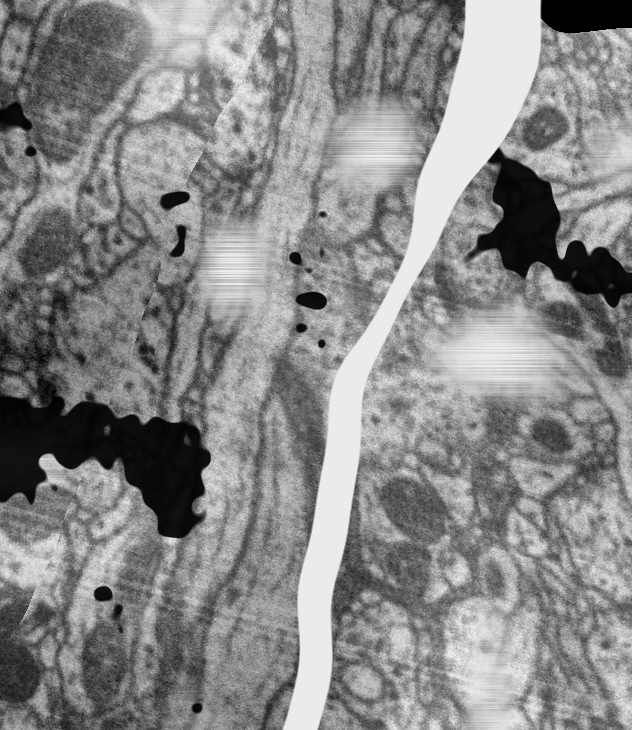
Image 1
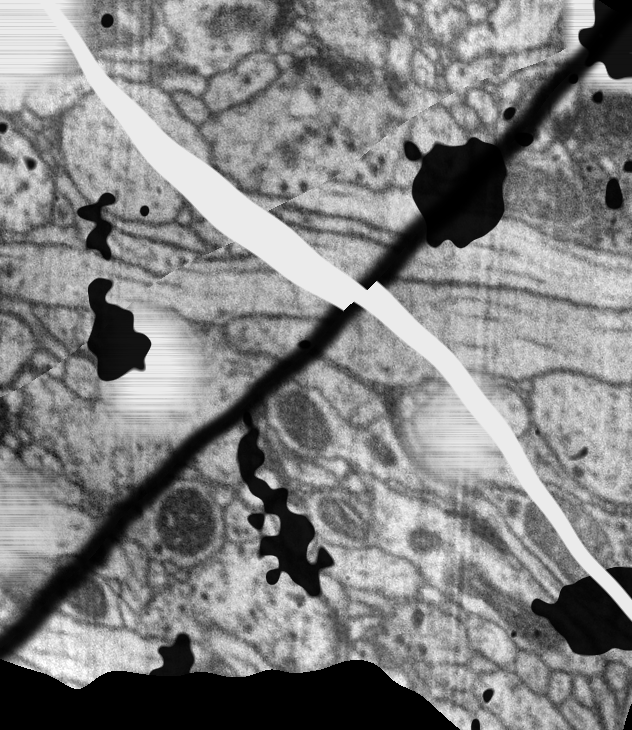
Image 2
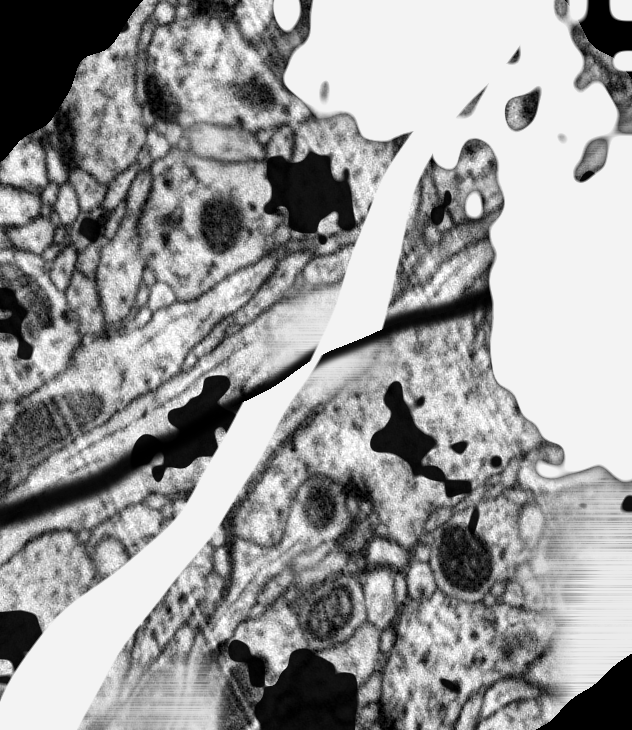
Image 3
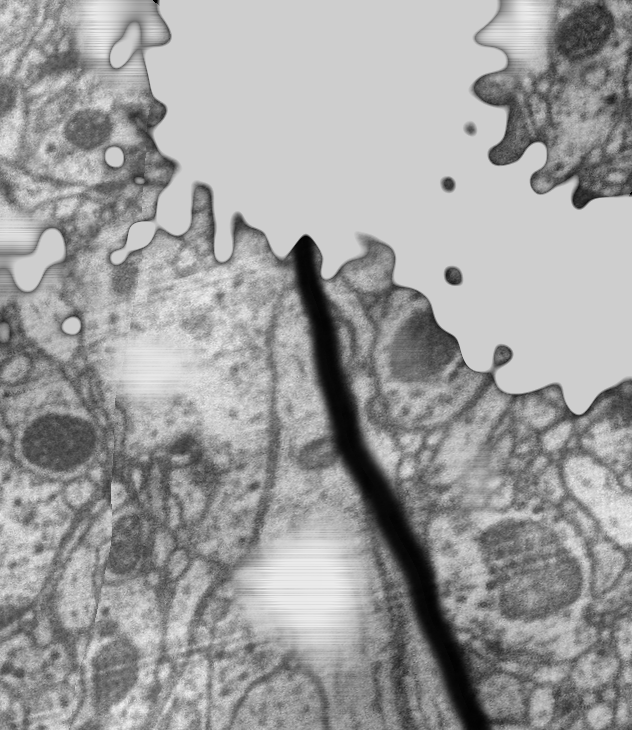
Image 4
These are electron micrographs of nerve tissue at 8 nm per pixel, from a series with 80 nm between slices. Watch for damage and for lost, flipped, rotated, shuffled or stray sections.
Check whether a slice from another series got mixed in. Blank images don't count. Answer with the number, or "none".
none

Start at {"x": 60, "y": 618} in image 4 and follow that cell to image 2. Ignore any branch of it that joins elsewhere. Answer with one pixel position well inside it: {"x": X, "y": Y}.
{"x": 369, "y": 566}

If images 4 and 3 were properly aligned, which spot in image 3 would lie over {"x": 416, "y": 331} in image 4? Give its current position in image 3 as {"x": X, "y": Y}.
{"x": 238, "y": 218}

